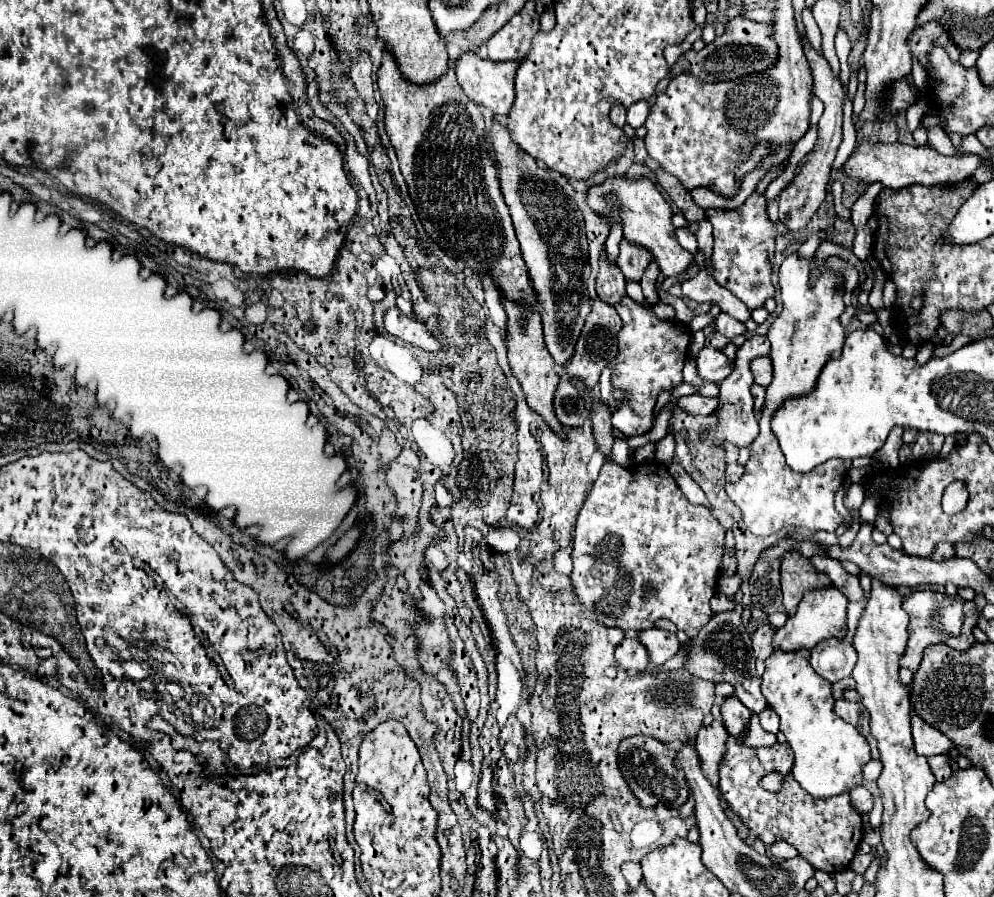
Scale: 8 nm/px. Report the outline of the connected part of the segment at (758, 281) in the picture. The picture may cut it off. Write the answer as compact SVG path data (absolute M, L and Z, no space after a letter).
M753 192L743 206L735 210L705 210L707 220L713 224L713 256L711 268L713 278L719 286L731 290L739 300L747 304L749 310L761 308L767 298L775 296L775 286L771 282L771 270L775 262L775 240L787 230L781 222L771 222L767 214L765 194Z

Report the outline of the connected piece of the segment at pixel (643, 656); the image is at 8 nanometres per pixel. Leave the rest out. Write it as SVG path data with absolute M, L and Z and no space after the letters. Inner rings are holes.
M627 634L625 640L615 648L615 660L629 672L643 672L649 666L647 650L643 650L643 644L635 638L635 634Z

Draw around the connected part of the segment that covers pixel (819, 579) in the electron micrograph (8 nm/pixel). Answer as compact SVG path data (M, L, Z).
M797 550L783 554L781 558L781 590L783 590L783 606L789 616L795 614L797 604L801 602L803 594L813 588L827 588L831 580L827 574L821 574L811 566L811 562L801 556Z

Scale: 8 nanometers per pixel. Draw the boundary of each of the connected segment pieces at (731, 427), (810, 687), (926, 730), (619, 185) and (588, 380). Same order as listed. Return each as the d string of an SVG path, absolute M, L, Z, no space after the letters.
M753 336L743 346L739 346L737 358L735 358L735 370L732 371L729 378L725 378L721 382L721 394L719 394L721 406L719 406L719 412L717 412L719 424L717 424L717 428L711 428L703 434L705 444L721 446L721 448L727 448L727 446L743 448L743 446L749 446L757 438L759 422L757 422L755 412L753 412L753 396L751 396L753 374L749 370L749 362L757 356L769 356L769 352L771 352L771 344L767 342L765 336Z
M773 650L765 666L761 690L769 706L781 718L781 732L795 754L791 772L801 788L813 798L831 798L855 786L865 786L863 766L871 760L869 744L855 726L835 714L831 684L811 668L809 650Z
M911 714L911 732L915 740L915 750L921 756L947 754L947 750L953 746L945 734L923 722L923 718L919 718L917 714Z
M607 178L605 184L589 188L587 196L589 206L593 206L595 212L599 212L605 218L621 220L625 238L645 246L653 252L655 262L659 264L661 272L665 276L681 276L693 266L693 254L677 242L675 226L671 224L671 206L665 202L665 198L659 194L659 190L651 184L649 178L629 180L629 178Z
M599 298L593 300L593 308L585 320L585 326L581 330L581 336L579 336L579 342L575 346L575 354L573 358L569 360L569 364L563 368L571 380L577 380L581 378L585 382L587 388L593 388L597 382L599 382L599 376L601 376L601 370L607 366L607 362L611 358L617 356L617 334L621 330L621 318L617 314L617 310L607 304L607 302L601 302Z

